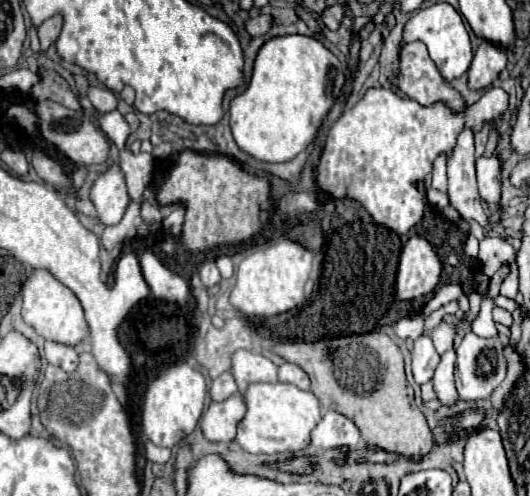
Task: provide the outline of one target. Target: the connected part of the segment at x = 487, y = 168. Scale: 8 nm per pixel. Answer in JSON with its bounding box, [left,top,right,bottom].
[476,157,500,203]

